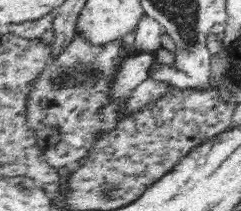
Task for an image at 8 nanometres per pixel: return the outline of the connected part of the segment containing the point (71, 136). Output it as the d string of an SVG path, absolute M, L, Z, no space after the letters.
M76 34L68 46L62 48L60 56L46 64L44 71L32 82L26 119L36 133L36 143L52 167L58 169L88 156L98 134L106 134L116 128L117 111L129 97L109 98L109 90L120 72L118 68L125 59L119 58L120 51L128 51L128 55L138 54L133 48L125 50L121 46L121 38L102 46L92 46Z

